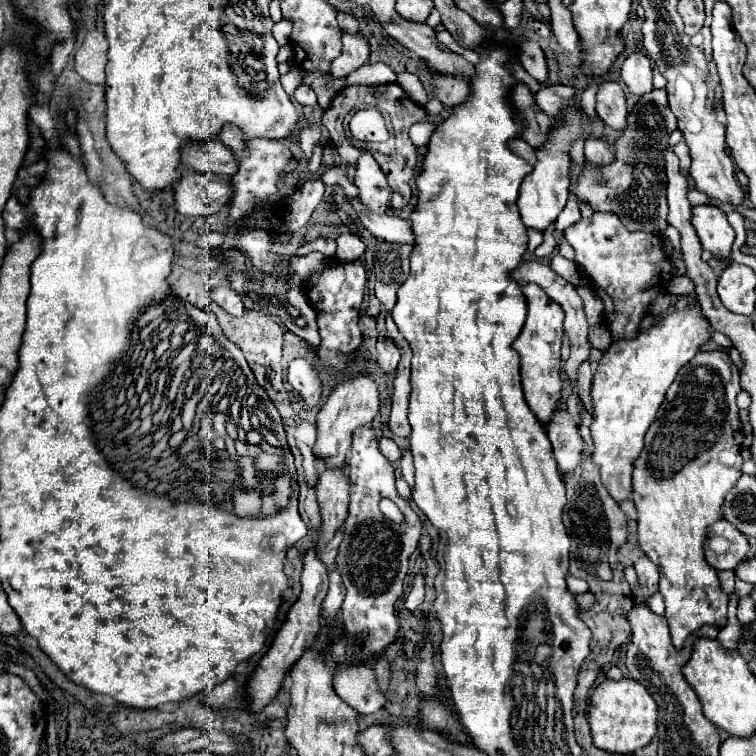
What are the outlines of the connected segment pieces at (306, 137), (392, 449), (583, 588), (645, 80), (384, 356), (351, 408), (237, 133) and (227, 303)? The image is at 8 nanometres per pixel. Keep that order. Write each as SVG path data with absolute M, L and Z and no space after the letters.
M307 126L307 128L301 130L301 134L299 134L299 144L301 144L301 150L303 150L303 158L311 160L311 156L313 156L313 146L315 146L315 142L317 142L319 138L321 138L321 132L319 132L319 128L315 128L315 126Z
M381 438L381 440L379 440L379 450L381 450L381 454L383 454L391 464L395 464L395 462L401 458L401 450L399 450L397 444L395 444L393 440L389 440L389 438Z
M568 573L566 579L567 588L574 594L582 594L587 592L588 584L584 580L574 577Z
M633 52L625 58L621 68L621 78L631 94L643 96L653 90L651 82L651 60L643 52Z
M379 338L377 340L377 364L383 372L395 372L399 364L401 352L389 338Z
M363 374L361 378L353 378L339 384L327 398L327 404L323 404L323 408L317 414L317 442L311 448L313 454L319 460L323 460L327 468L345 468L353 432L373 422L377 414L379 414L379 392L373 378Z
M227 124L227 126L221 130L219 140L221 140L223 144L227 144L227 148L231 148L237 156L247 156L247 154L245 154L245 142L247 142L247 138L243 136L243 132L241 132L237 126Z
M223 284L223 286L213 288L213 290L211 290L211 296L213 296L213 300L215 300L223 310L227 310L229 314L233 314L233 316L243 316L245 306L243 306L243 302L241 302L241 296L239 296L229 284Z

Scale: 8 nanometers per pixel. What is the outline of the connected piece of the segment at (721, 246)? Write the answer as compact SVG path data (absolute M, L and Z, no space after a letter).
M695 206L693 226L701 240L701 246L713 254L713 258L727 260L731 256L731 246L735 232L727 222L725 214L715 206Z

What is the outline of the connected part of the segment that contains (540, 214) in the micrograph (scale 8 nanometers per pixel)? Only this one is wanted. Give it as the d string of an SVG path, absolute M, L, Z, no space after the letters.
M569 108L569 112L565 112L565 116L561 118L563 126L553 130L553 136L549 136L549 140L545 142L545 148L539 148L537 154L537 164L533 168L533 174L529 174L519 190L519 212L521 212L521 220L527 228L545 232L555 218L561 214L561 210L567 204L567 196L569 196L569 148L571 144L581 136L581 122L583 122L583 112L581 108Z

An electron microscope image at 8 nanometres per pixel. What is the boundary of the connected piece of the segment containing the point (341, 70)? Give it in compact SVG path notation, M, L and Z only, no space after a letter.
M361 34L343 36L343 52L331 64L331 72L337 78L349 76L353 70L363 66L369 60L369 42Z

